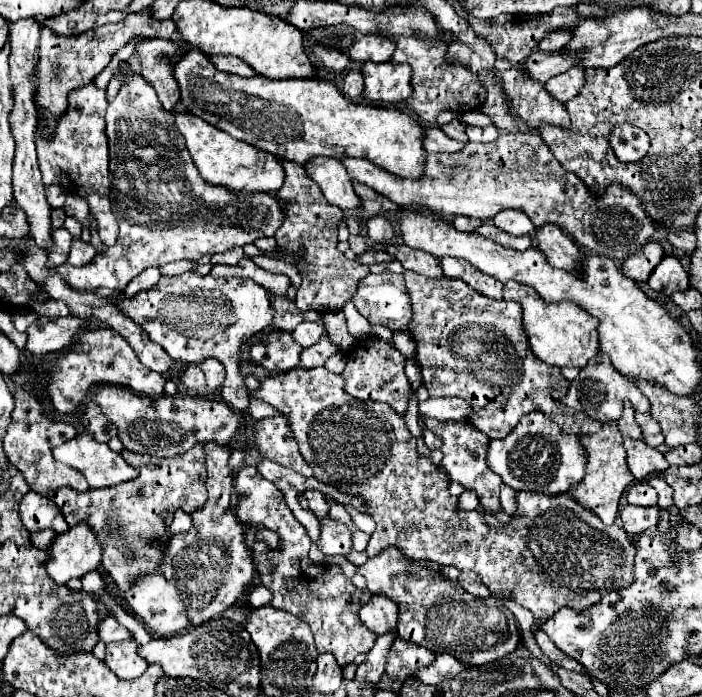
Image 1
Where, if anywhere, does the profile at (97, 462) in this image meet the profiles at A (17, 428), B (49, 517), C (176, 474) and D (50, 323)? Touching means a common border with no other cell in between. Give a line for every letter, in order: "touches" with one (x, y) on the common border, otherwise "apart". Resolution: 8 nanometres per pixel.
A: touches (68, 464)
B: apart
C: touches (116, 484)
D: apart

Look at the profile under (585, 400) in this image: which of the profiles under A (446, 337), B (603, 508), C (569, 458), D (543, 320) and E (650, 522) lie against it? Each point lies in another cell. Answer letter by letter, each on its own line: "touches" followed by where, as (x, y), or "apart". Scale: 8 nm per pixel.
A: touches (566, 396)
B: touches (608, 421)
C: apart
D: touches (587, 363)
E: apart

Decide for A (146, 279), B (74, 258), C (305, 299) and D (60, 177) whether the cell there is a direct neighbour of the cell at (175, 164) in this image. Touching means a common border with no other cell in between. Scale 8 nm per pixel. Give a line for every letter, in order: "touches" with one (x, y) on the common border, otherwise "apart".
A: touches (139, 274)
B: touches (81, 265)
C: touches (283, 212)
D: touches (109, 178)

